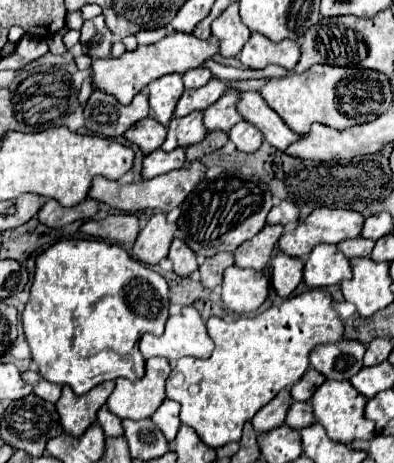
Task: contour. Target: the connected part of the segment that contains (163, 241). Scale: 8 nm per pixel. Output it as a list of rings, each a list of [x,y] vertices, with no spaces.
[[[163,212],[153,214],[133,244],[133,256],[143,264],[159,264],[169,254],[175,230],[177,226],[169,224]]]

